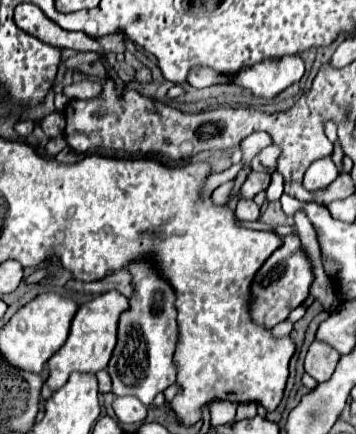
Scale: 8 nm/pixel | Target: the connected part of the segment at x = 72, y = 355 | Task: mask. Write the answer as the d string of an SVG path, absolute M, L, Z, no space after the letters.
M106 292L96 296L94 300L82 304L72 320L70 326L70 334L68 340L64 342L64 346L48 360L48 380L46 386L50 390L62 388L62 384L66 384L68 376L72 372L88 372L88 374L96 374L100 370L104 370L108 366L108 360L112 356L114 344L116 344L116 324L118 324L118 316L122 310L128 308L128 300L120 294L120 292Z

